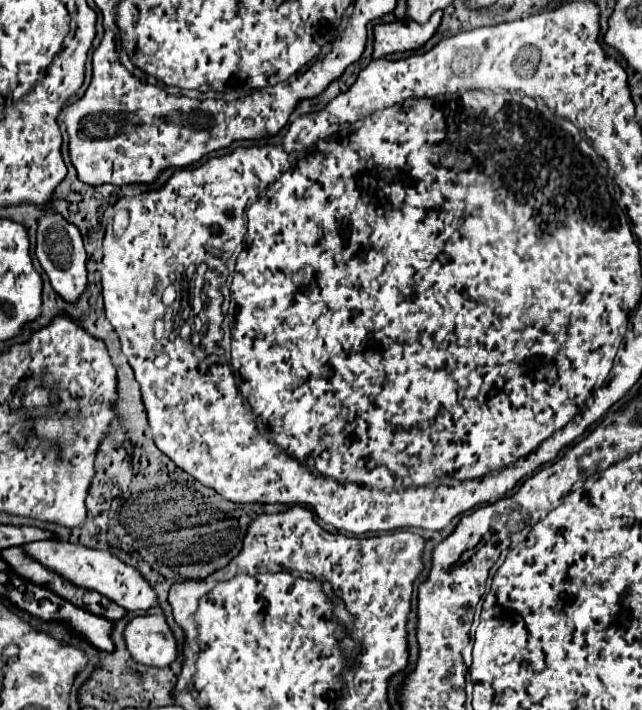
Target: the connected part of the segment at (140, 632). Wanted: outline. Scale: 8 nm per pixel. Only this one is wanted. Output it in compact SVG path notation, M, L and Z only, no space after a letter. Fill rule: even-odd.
M163 615L133 617L125 625L123 637L135 663L165 667L177 657L177 645Z

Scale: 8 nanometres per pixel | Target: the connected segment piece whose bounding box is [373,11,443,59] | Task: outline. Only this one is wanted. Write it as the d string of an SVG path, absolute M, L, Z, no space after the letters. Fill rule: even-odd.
M435 11L427 23L415 23L411 19L401 19L393 23L379 23L373 27L373 59L385 57L389 53L403 53L419 49L427 43L439 27L443 11Z

